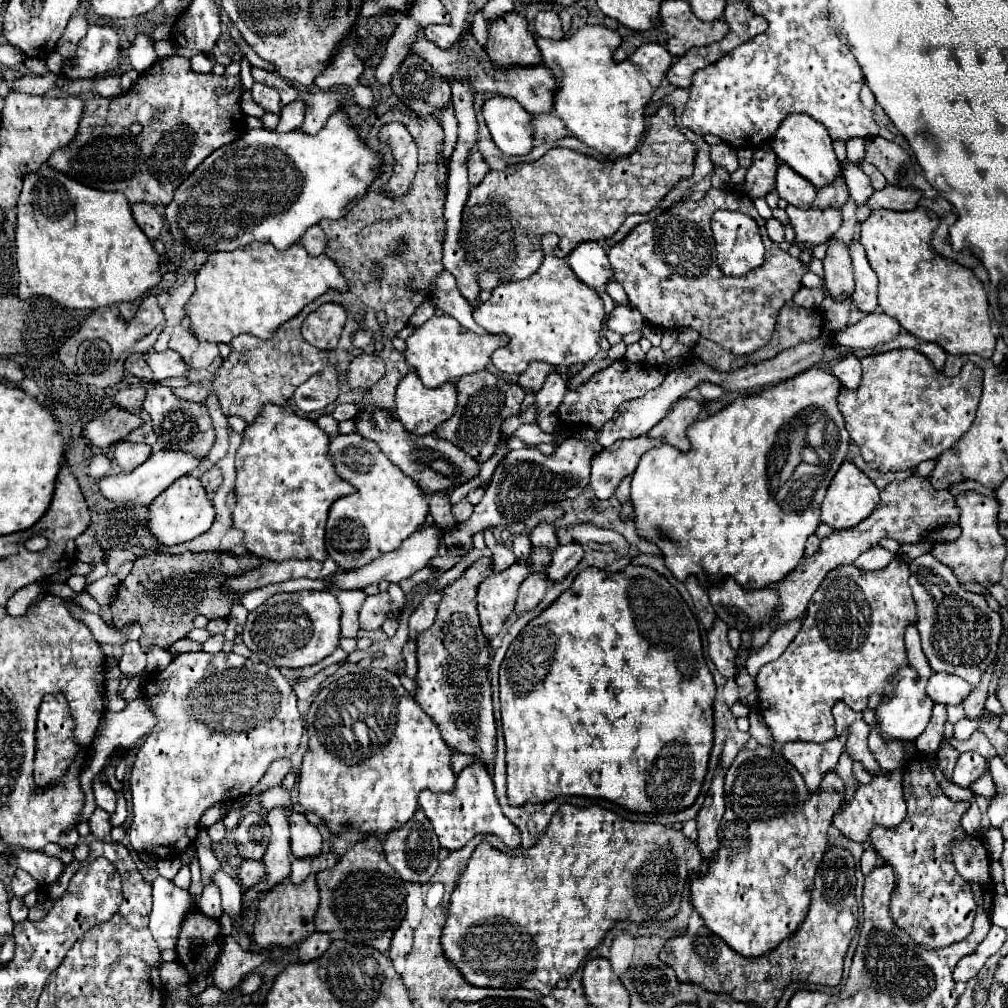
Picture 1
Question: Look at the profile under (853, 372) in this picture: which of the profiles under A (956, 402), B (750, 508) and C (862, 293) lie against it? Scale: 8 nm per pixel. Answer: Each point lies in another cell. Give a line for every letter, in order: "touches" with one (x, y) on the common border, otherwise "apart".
A: touches (860, 380)
B: touches (836, 377)
C: apart

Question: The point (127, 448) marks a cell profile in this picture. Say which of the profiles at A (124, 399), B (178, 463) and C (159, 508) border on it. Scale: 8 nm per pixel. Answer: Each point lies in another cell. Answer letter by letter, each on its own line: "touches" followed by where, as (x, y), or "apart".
A: apart
B: touches (137, 465)
C: apart

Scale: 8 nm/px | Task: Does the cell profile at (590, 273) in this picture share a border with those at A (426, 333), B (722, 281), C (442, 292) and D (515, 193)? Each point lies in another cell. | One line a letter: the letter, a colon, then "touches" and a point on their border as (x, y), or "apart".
A: apart
B: touches (610, 263)
C: apart
D: touches (581, 242)

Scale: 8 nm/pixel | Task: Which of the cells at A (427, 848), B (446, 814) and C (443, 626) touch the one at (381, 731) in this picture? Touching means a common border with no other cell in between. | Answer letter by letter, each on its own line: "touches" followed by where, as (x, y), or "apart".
A: touches (402, 824)
B: touches (435, 792)
C: touches (432, 721)

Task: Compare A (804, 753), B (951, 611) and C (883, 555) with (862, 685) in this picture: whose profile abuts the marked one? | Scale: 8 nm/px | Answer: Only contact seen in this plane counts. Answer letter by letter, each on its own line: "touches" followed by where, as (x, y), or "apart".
A: touches (807, 741)
B: touches (912, 594)
C: touches (873, 570)

